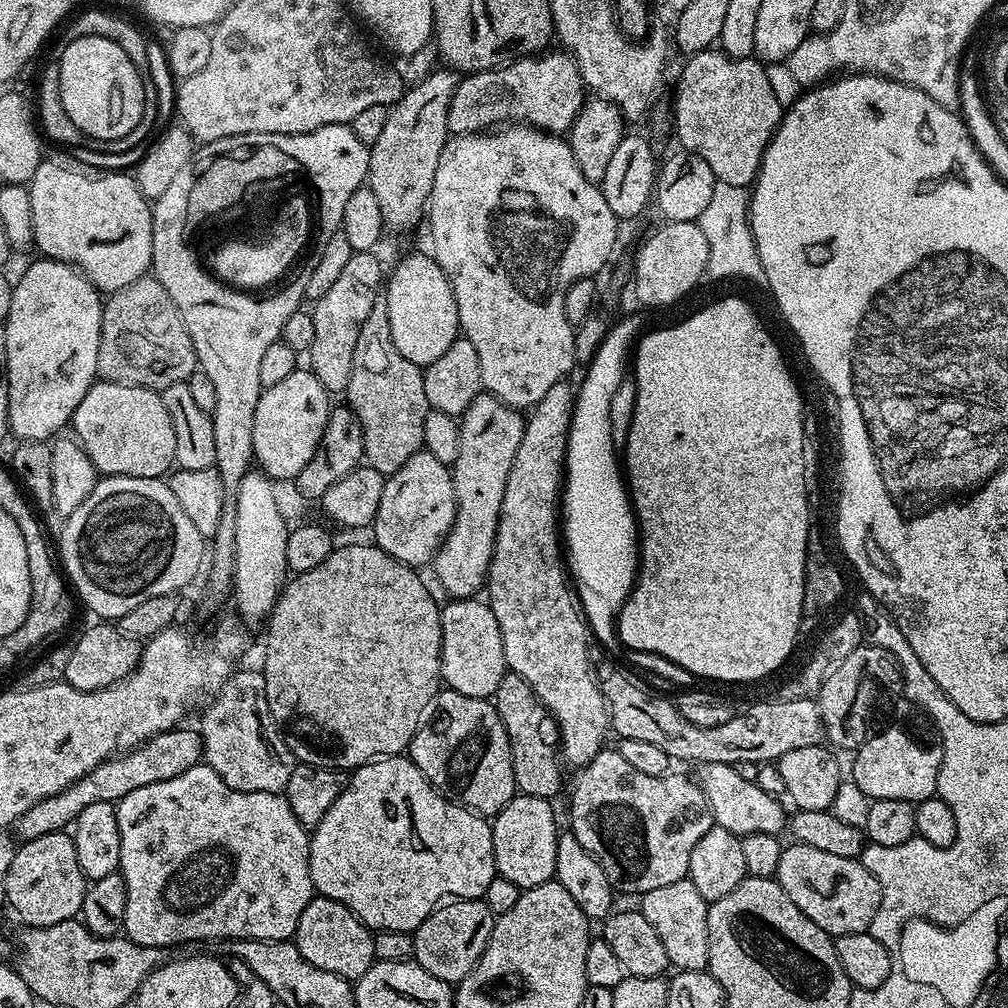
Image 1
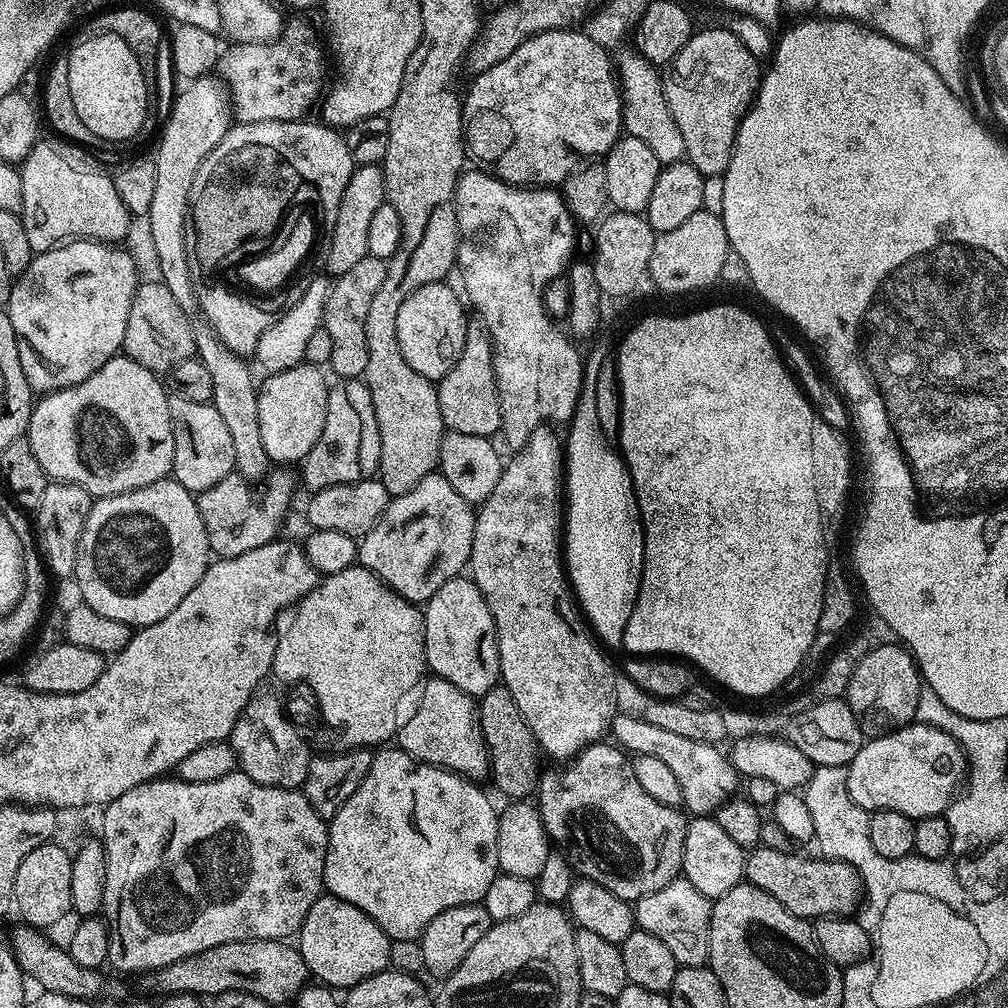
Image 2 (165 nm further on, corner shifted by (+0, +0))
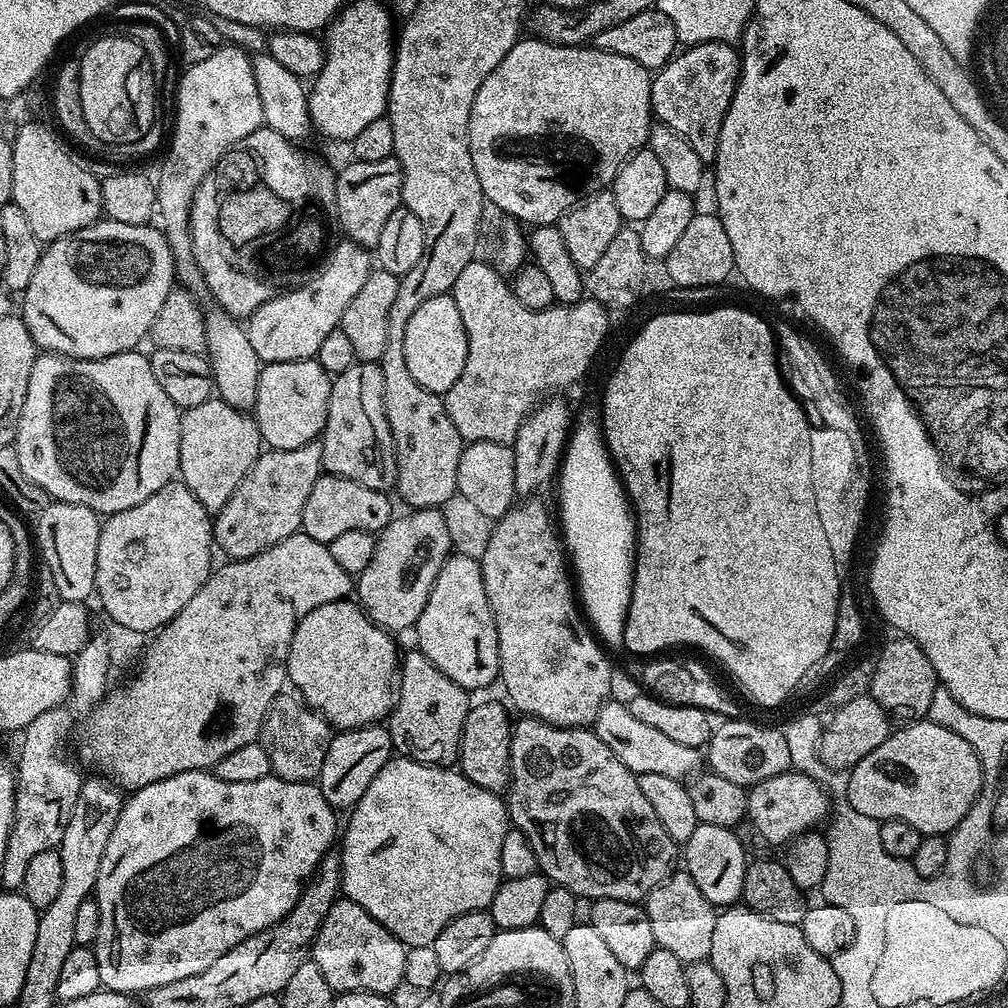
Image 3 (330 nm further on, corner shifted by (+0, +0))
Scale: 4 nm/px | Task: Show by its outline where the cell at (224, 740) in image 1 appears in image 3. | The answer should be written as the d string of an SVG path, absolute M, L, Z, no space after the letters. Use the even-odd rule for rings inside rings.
M281 694L274 698L268 717L264 719L262 743L272 763L272 775L286 782L306 784L319 777L322 762L326 762L328 743L331 742L334 732L315 708L295 695L288 695Z

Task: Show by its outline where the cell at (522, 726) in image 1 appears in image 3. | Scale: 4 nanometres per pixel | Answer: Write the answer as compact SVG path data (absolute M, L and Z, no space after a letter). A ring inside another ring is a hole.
M488 700L485 704L473 703L466 714L466 722L462 726L460 739L460 755L458 757L458 771L474 786L482 786L482 790L490 790L497 794L503 793L512 783L512 763L510 762L510 742L512 741L513 717L508 717L509 709Z

